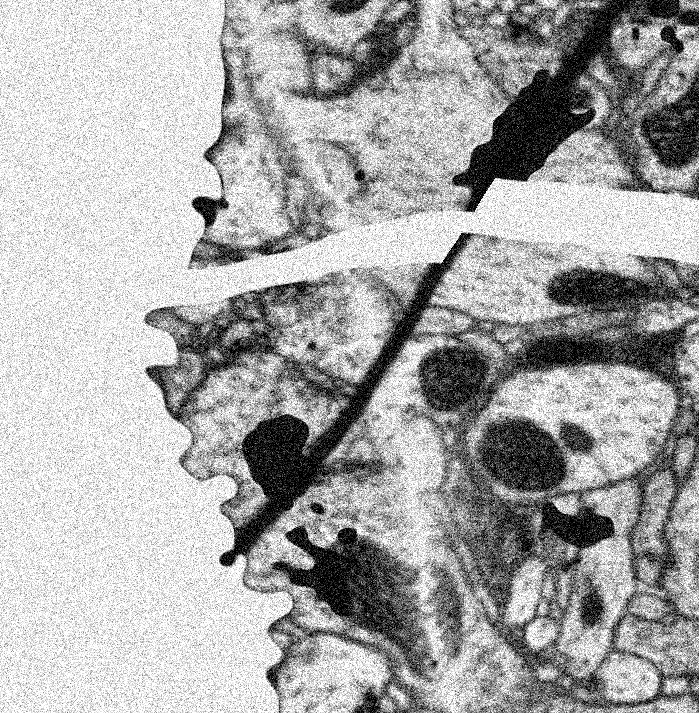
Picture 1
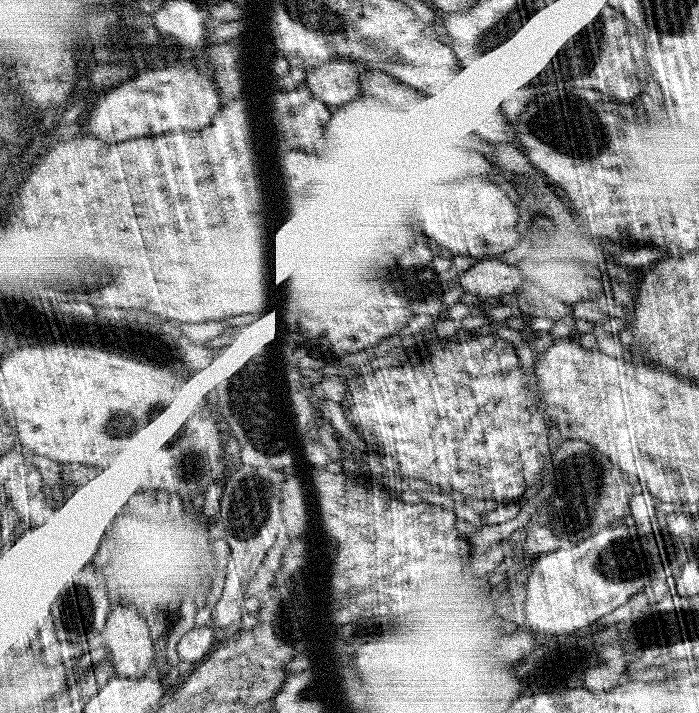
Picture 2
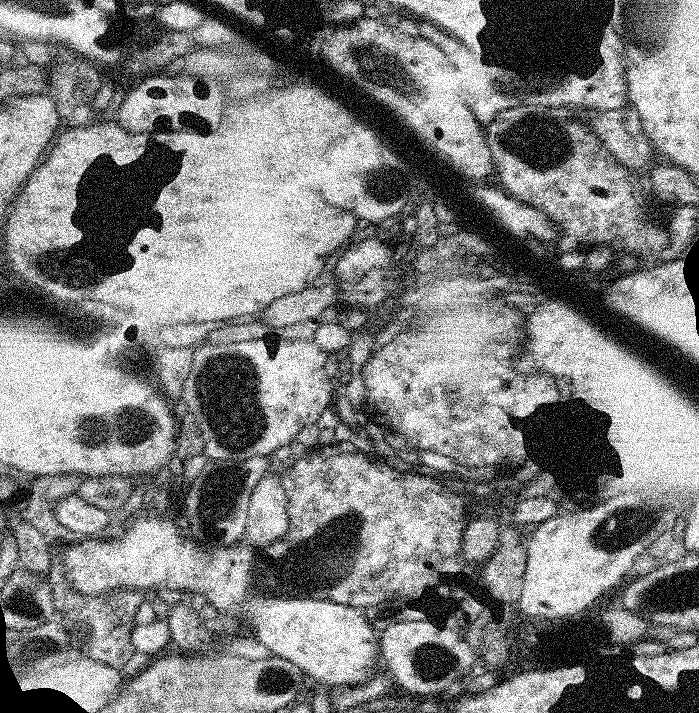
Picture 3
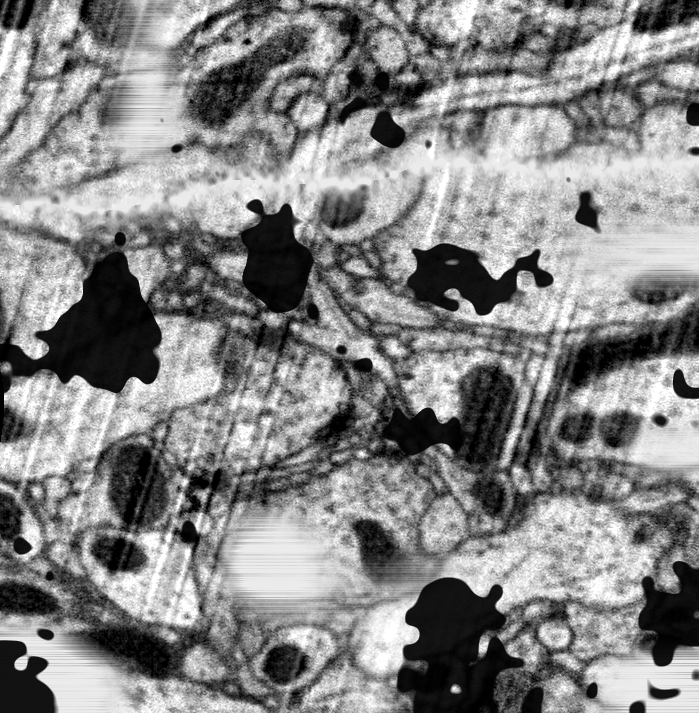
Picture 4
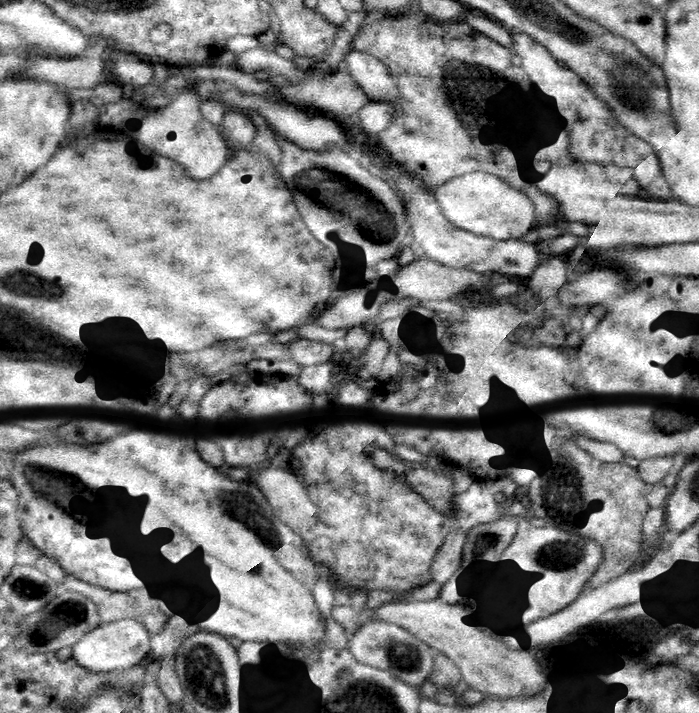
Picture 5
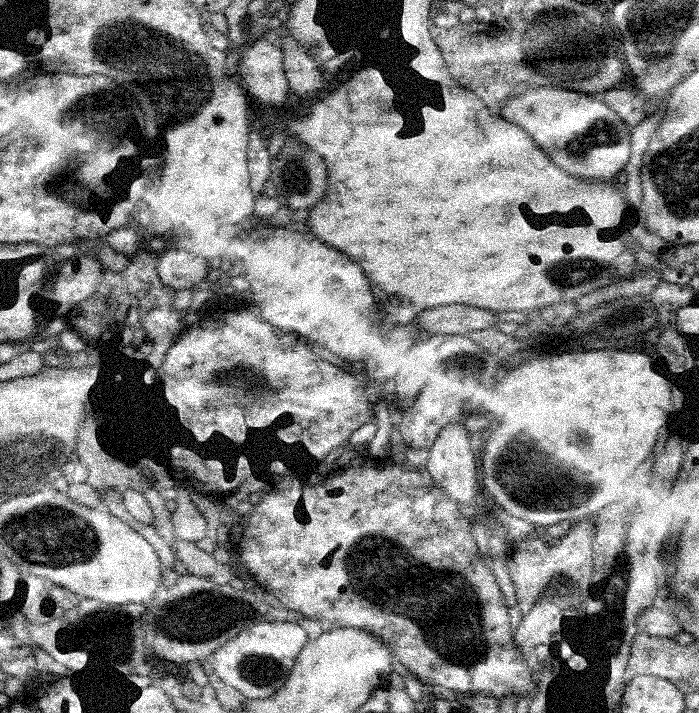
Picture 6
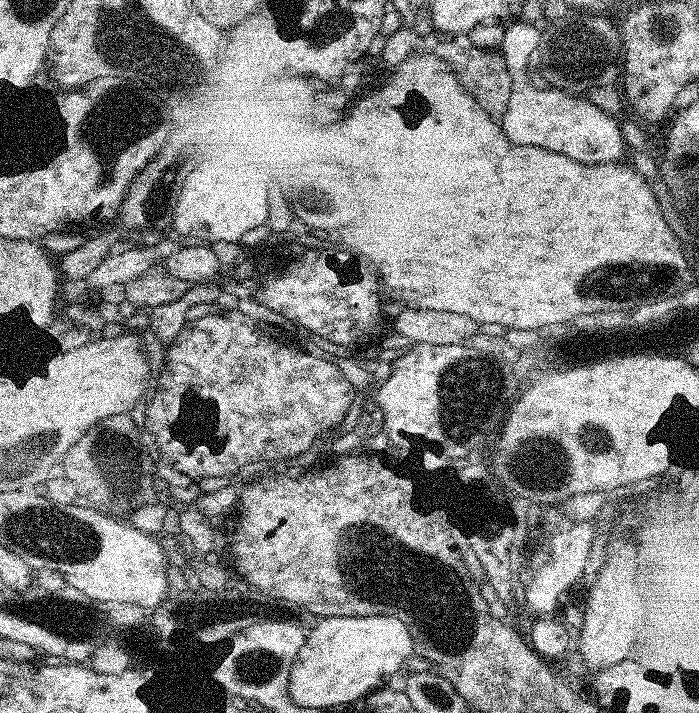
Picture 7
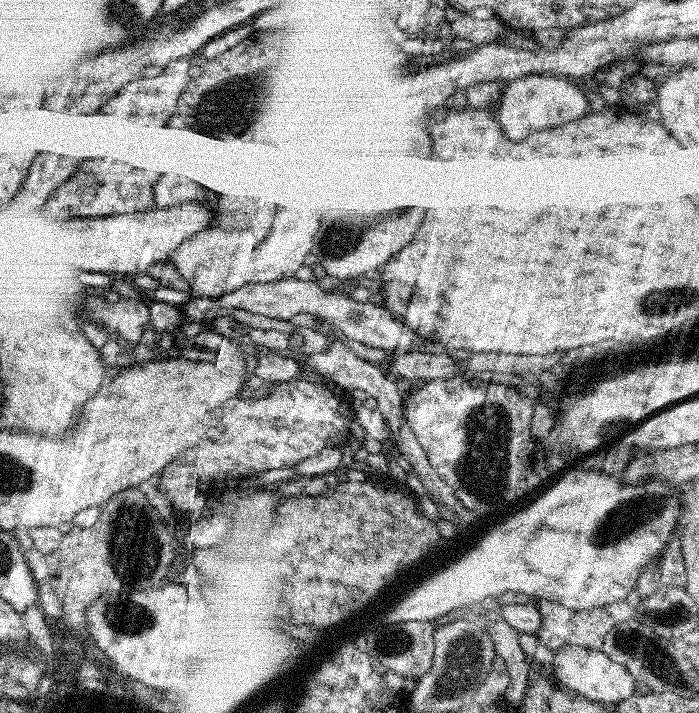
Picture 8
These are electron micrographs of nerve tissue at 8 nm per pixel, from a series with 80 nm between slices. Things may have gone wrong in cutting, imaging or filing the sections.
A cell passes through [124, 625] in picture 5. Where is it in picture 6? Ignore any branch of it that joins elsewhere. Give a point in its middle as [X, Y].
[648, 700]

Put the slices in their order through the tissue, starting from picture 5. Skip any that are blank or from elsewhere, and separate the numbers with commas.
5, 8, 4, 3, 2, 7, 1, 6

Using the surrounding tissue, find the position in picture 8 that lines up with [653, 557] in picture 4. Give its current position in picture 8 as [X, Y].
[631, 546]

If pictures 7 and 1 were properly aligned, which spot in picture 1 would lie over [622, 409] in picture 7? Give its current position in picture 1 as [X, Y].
[604, 411]

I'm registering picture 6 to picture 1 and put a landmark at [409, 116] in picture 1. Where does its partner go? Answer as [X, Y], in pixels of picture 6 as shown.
[382, 126]

